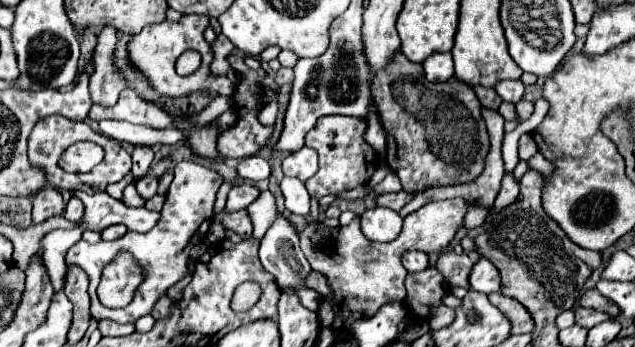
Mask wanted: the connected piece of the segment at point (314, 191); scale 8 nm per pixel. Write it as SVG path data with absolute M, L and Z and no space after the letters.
M325 115L317 119L317 125L307 133L305 145L319 153L319 171L311 177L305 187L311 197L323 197L339 191L349 191L365 185L375 171L375 151L363 139L365 119L345 117L345 115Z

